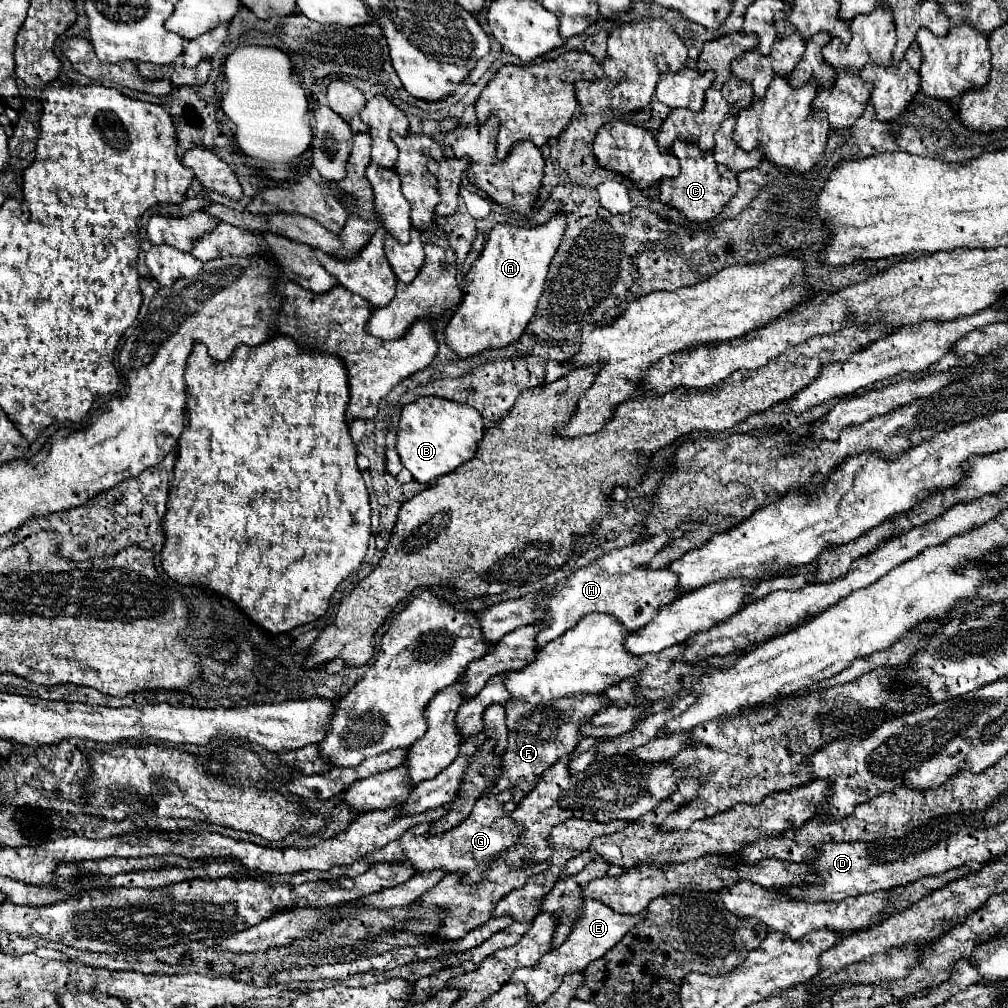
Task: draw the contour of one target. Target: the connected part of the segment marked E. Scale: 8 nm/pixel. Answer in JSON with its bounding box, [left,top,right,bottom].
[512,899,646,1005]

